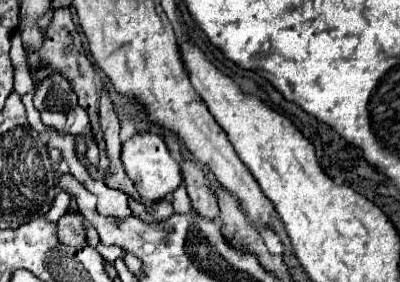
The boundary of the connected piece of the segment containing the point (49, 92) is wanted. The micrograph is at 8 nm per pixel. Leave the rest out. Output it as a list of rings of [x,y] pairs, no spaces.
[[[51,75],[41,87],[35,89],[35,109],[41,113],[41,121],[45,127],[51,127],[59,133],[71,133],[73,137],[83,137],[85,139],[85,151],[83,151],[83,165],[87,169],[99,169],[99,147],[91,135],[89,119],[85,111],[77,105],[77,95],[71,91],[69,81],[63,75]]]

